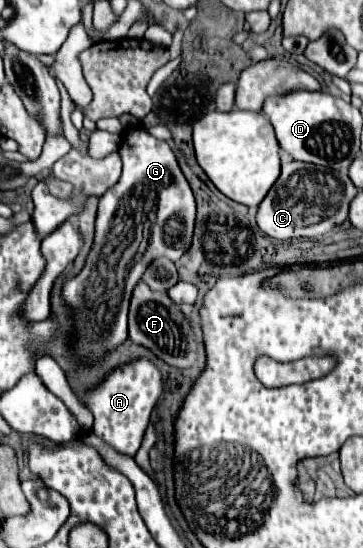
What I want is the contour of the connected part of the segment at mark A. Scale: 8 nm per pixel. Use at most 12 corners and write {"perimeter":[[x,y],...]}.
{"perimeter":[[147,359],[87,397],[95,435],[133,457],[163,389]]}

